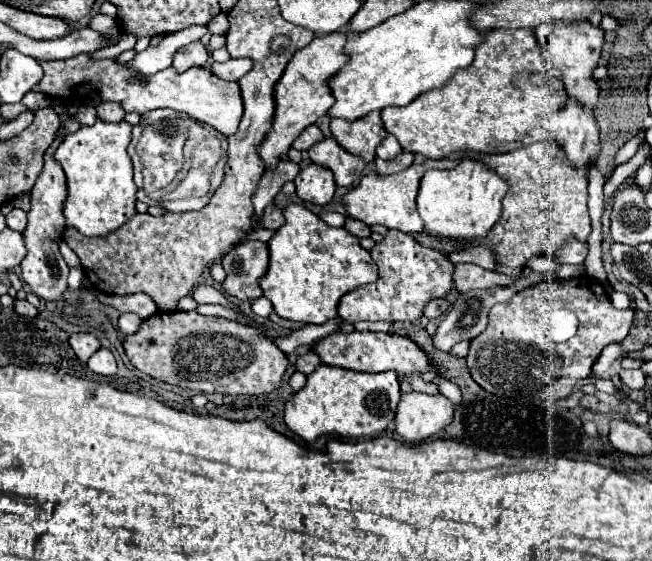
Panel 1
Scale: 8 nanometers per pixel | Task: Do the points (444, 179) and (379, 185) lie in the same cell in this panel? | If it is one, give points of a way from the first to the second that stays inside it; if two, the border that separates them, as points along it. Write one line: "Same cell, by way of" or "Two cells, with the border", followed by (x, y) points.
Two cells, with the border (424, 230), (424, 223), (417, 211), (417, 197), (423, 175), (428, 170), (433, 169), (451, 170)

